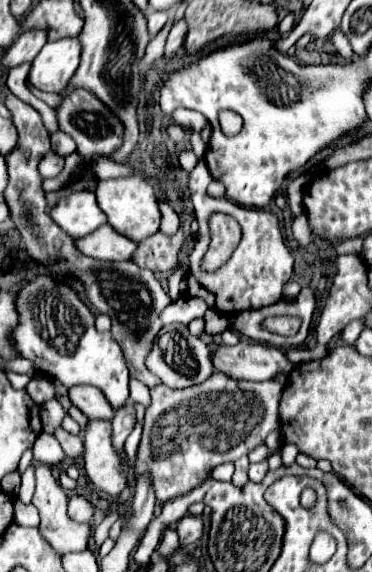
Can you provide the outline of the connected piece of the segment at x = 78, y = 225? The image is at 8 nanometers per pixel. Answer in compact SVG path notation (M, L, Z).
M89 189L73 191L71 195L59 199L47 213L67 235L75 239L89 235L89 231L95 231L105 223L103 213L95 203L95 193Z

